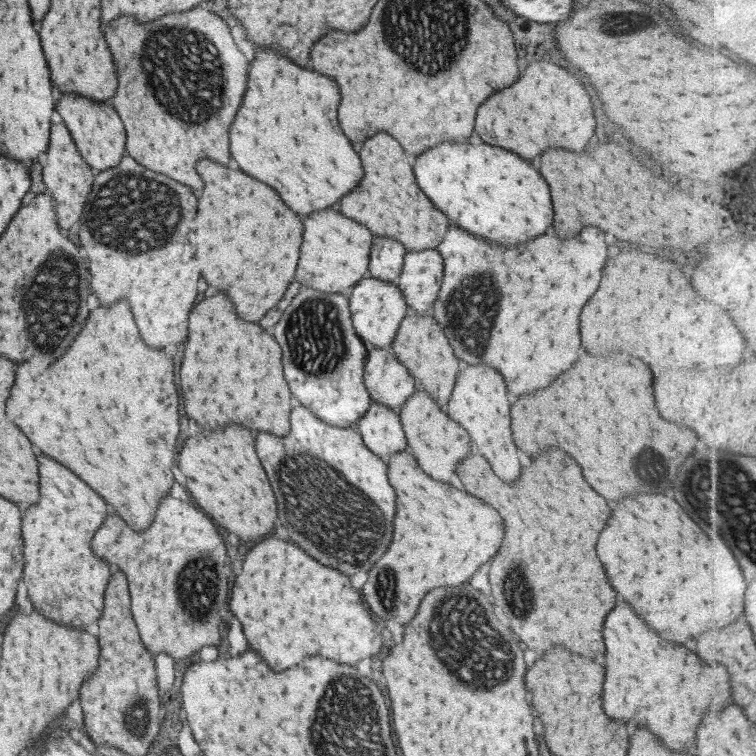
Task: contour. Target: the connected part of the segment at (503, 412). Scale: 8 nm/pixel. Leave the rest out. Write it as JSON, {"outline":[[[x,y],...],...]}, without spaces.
{"outline":[[[466,366],[464,372],[458,374],[454,396],[448,404],[448,414],[454,422],[458,422],[478,446],[482,456],[490,462],[494,474],[504,482],[516,482],[520,476],[520,460],[518,448],[512,440],[510,432],[510,402],[506,396],[504,378],[490,366]]]}

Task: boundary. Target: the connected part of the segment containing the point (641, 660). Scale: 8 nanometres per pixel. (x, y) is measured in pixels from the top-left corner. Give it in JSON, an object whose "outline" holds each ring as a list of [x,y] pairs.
{"outline":[[[626,602],[618,604],[606,618],[604,624],[604,644],[606,644],[606,680],[604,680],[604,710],[612,720],[634,722],[646,726],[656,734],[666,748],[674,752],[688,752],[696,738],[702,714],[706,710],[724,710],[732,700],[730,672],[726,666],[708,666],[694,652],[684,646],[676,646],[656,636],[644,620],[640,620]]]}

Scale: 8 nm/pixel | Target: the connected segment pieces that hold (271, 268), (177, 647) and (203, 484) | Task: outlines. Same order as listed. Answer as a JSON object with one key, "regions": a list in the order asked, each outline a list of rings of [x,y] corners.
{"regions":[[[[200,160],[196,164],[198,174],[202,176],[206,188],[200,196],[198,208],[200,212],[206,212],[210,216],[210,236],[206,238],[206,244],[202,242],[202,252],[206,258],[202,258],[202,278],[218,288],[224,290],[224,294],[234,302],[234,308],[238,310],[240,318],[246,318],[248,322],[258,322],[268,310],[272,310],[278,300],[284,296],[286,288],[294,280],[296,264],[300,256],[300,242],[302,242],[302,222],[300,218],[284,206],[276,190],[272,192],[270,186],[246,176],[240,170],[232,170],[226,166],[220,166],[212,160]]],[[[166,496],[158,506],[156,520],[146,532],[130,530],[128,524],[118,516],[106,518],[98,534],[94,536],[92,546],[94,546],[94,554],[98,548],[98,554],[100,554],[98,558],[102,558],[108,564],[114,562],[116,570],[122,570],[128,578],[128,584],[132,584],[130,586],[132,614],[144,646],[154,656],[170,654],[176,660],[186,660],[204,646],[220,644],[220,620],[222,620],[220,608],[228,600],[228,576],[224,574],[224,566],[226,566],[224,562],[228,556],[226,556],[224,540],[220,538],[216,526],[210,522],[210,518],[204,512],[196,510],[192,504]]],[[[230,426],[224,432],[200,430],[198,436],[188,438],[182,446],[178,468],[188,478],[192,498],[196,498],[198,506],[204,508],[218,526],[238,534],[242,540],[258,540],[272,532],[274,520],[278,518],[276,500],[258,460],[250,430],[242,426]]]]}

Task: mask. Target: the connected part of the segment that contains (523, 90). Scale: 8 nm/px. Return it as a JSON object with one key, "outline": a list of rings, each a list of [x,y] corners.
{"outline":[[[532,62],[526,74],[510,88],[490,96],[478,110],[476,134],[492,146],[514,150],[526,160],[548,148],[582,152],[594,136],[594,108],[576,76],[550,62]]]}

